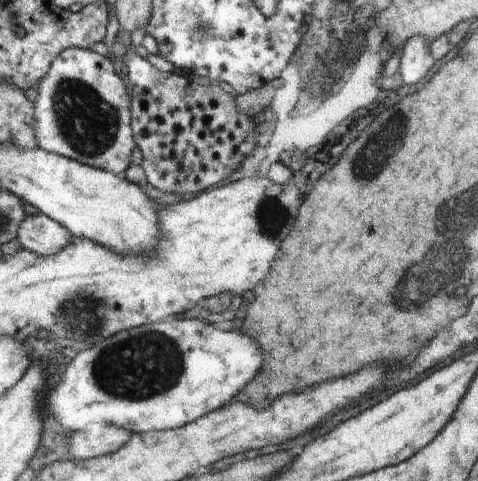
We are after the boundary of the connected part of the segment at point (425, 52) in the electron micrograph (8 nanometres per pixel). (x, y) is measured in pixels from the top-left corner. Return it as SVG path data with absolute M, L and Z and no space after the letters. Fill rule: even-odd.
M421 36L413 37L403 47L400 71L404 85L419 83L435 63L430 52L430 41Z

